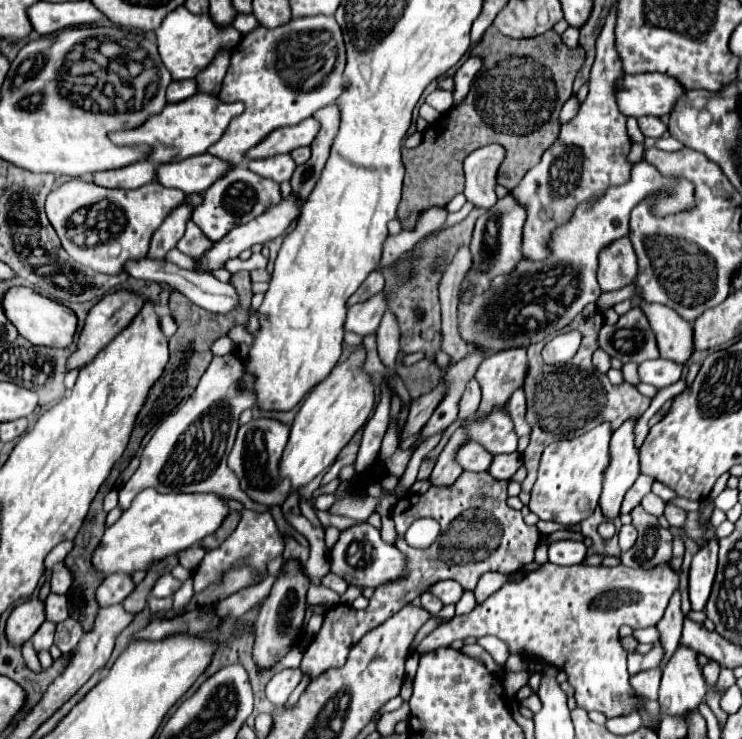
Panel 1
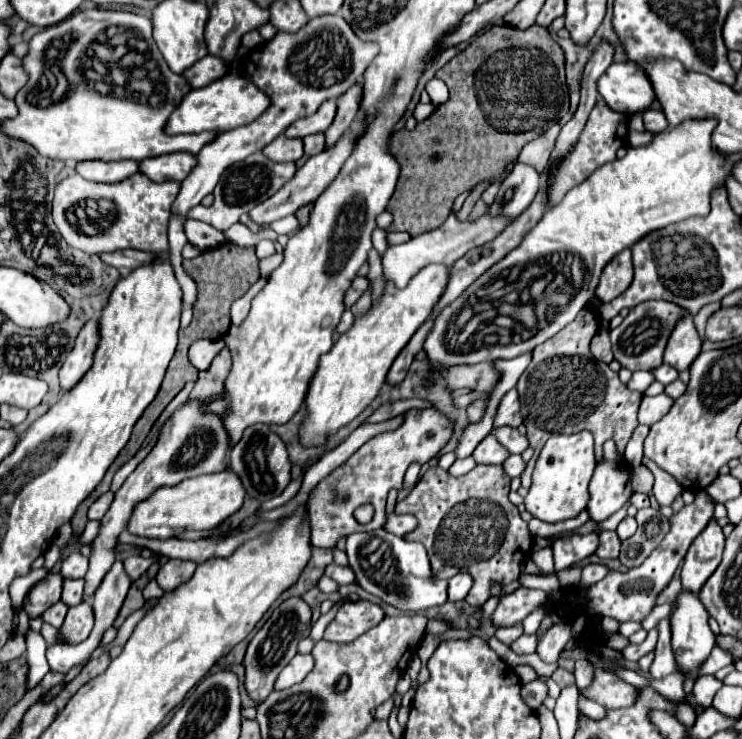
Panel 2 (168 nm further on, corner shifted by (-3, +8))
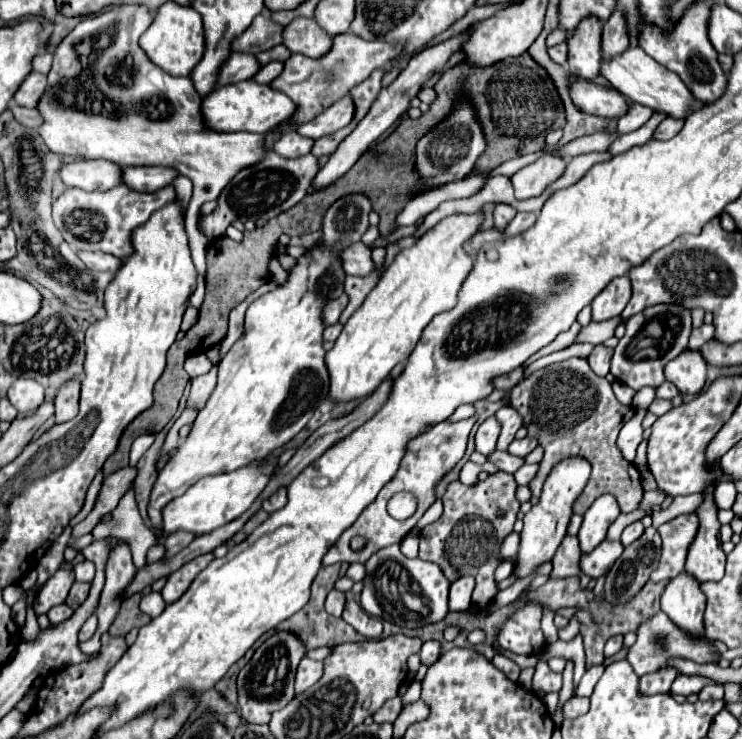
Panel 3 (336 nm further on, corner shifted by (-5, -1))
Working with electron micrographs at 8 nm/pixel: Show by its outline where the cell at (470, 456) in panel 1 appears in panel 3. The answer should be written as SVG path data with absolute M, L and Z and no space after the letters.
M494 450L494 452L488 456L488 462L492 462L498 470L504 470L504 472L514 474L514 470L518 470L518 468L524 464L524 458L512 456L512 454L502 452L502 450Z

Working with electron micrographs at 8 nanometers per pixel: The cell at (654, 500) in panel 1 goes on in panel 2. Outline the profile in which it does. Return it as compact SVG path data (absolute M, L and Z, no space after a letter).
M644 465L632 469L632 489L634 491L648 493L648 491L652 491L652 485L654 485L654 477Z

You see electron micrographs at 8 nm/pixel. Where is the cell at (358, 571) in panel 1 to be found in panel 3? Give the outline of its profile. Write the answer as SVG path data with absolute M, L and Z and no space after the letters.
M382 548L366 560L366 576L362 580L364 590L360 594L362 608L376 618L388 620L402 628L420 628L432 622L440 622L448 614L448 588L450 582L444 578L436 564L420 558L408 559L398 548Z

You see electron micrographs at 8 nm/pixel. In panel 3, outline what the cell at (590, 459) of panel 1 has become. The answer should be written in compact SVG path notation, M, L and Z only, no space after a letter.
M570 456L560 460L558 464L554 464L554 468L550 470L544 488L542 488L542 496L538 500L536 506L530 508L530 512L526 512L524 516L524 530L522 530L522 542L520 542L520 550L518 550L518 560L514 566L514 574L518 578L524 578L532 572L534 566L538 566L540 562L552 560L556 548L560 546L562 538L566 536L566 528L568 522L574 514L574 502L578 500L578 496L584 492L588 480L590 480L590 462L586 458L580 456Z

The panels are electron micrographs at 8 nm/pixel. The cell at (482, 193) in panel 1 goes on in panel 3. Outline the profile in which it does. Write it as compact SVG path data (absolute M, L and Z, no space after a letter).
M496 204L494 208L494 226L498 228L504 228L506 222L510 222L510 218L516 214L516 210L510 206L510 204Z

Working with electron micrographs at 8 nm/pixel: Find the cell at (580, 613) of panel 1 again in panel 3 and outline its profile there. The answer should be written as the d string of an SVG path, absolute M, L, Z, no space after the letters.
M682 514L658 528L662 536L662 560L658 568L650 574L652 582L670 580L684 572L686 556L690 550L690 544L694 542L698 534L698 516Z

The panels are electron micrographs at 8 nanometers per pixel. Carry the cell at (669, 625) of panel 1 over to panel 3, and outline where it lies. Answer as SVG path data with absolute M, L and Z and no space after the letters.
M662 668L650 674L644 674L640 678L640 688L642 694L660 694L660 692L668 692L670 684L674 682L674 678L678 676L676 668Z

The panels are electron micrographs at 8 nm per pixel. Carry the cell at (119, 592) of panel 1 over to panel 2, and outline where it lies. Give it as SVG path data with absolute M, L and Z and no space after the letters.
M132 555L128 559L124 559L124 567L126 567L126 573L132 581L136 581L142 573L146 573L146 569L158 561L158 557L150 557L150 559L144 559L142 555Z

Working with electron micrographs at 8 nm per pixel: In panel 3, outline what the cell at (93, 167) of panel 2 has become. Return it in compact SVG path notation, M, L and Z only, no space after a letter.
M76 160L62 166L60 178L66 186L104 192L122 184L122 168L110 160Z

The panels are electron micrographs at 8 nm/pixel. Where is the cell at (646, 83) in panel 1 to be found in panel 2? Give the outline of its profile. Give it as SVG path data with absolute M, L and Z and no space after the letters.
M612 63L608 71L598 79L598 93L612 111L632 115L646 111L656 99L648 77L632 63Z

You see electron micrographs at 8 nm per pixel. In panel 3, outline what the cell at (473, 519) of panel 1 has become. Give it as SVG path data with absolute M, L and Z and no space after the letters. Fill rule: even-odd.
M508 472L490 474L486 480L480 480L472 486L454 480L448 484L444 492L442 516L436 522L424 526L420 532L418 558L438 564L450 582L466 574L476 578L476 588L474 588L476 608L488 608L496 598L496 594L500 592L494 574L496 568L502 564L500 558L502 542L514 530L514 522L518 514L518 500L514 492L516 492L516 480ZM496 512L506 512L506 516L498 516Z

